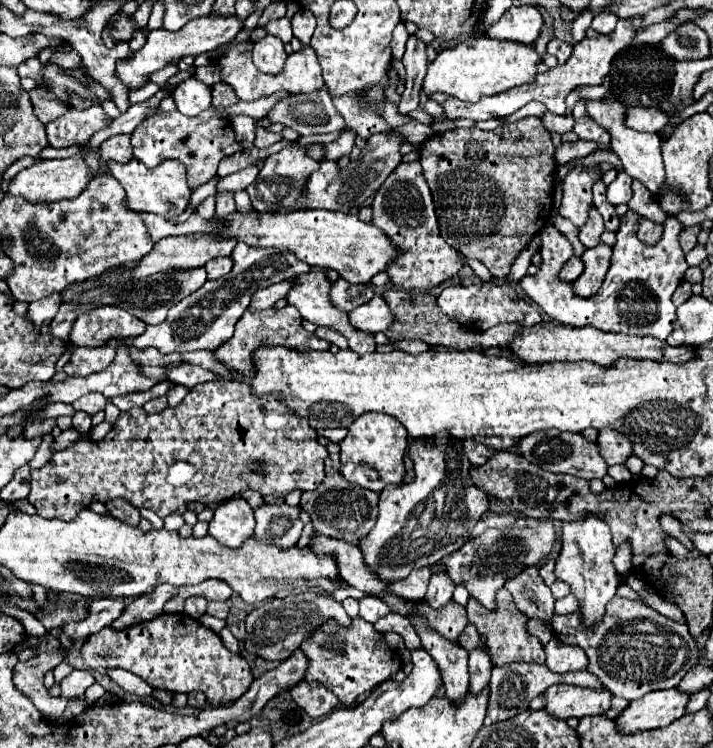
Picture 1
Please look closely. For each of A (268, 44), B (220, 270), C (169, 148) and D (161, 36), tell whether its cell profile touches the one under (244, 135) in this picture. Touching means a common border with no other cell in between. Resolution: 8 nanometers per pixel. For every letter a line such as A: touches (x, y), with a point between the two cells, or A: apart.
A: apart
B: apart
C: touches (234, 134)
D: apart

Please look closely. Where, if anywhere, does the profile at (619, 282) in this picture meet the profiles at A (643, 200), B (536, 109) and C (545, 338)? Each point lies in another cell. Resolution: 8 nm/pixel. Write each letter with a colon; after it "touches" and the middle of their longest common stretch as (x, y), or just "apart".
A: touches (636, 212)
B: apart
C: touches (608, 331)

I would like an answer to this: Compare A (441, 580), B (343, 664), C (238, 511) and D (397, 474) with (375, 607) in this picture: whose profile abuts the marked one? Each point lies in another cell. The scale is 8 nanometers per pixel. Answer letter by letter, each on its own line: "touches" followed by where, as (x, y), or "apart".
A: apart
B: touches (365, 620)
C: apart
D: apart

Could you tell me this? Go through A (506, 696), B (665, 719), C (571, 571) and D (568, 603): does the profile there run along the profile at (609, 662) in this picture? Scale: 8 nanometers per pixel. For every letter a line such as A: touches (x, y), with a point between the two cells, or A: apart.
A: touches (596, 677)
B: touches (652, 692)
C: touches (599, 621)
D: touches (566, 614)

